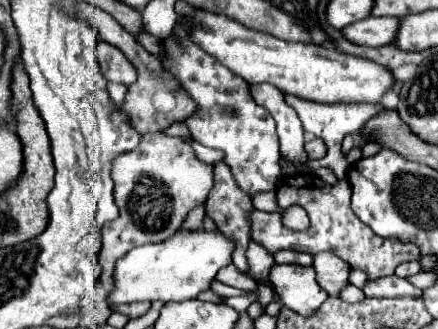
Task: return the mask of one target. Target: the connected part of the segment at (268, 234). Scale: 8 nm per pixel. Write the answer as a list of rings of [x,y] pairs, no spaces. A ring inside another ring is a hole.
[[[296,174],[290,176],[290,180],[282,182],[278,188],[278,206],[282,210],[298,204],[308,212],[310,226],[304,232],[290,230],[282,224],[282,214],[266,214],[260,210],[252,212],[252,240],[260,242],[270,254],[276,254],[280,250],[298,250],[308,254],[318,254],[324,250],[332,250],[336,256],[340,256],[344,262],[348,262],[352,268],[364,270],[368,274],[368,280],[378,280],[384,276],[394,274],[396,266],[410,260],[420,260],[418,246],[412,246],[412,242],[404,244],[398,242],[398,238],[380,238],[364,226],[356,214],[350,208],[350,186],[348,180],[338,180],[336,184],[328,184],[320,180],[314,174]]]

